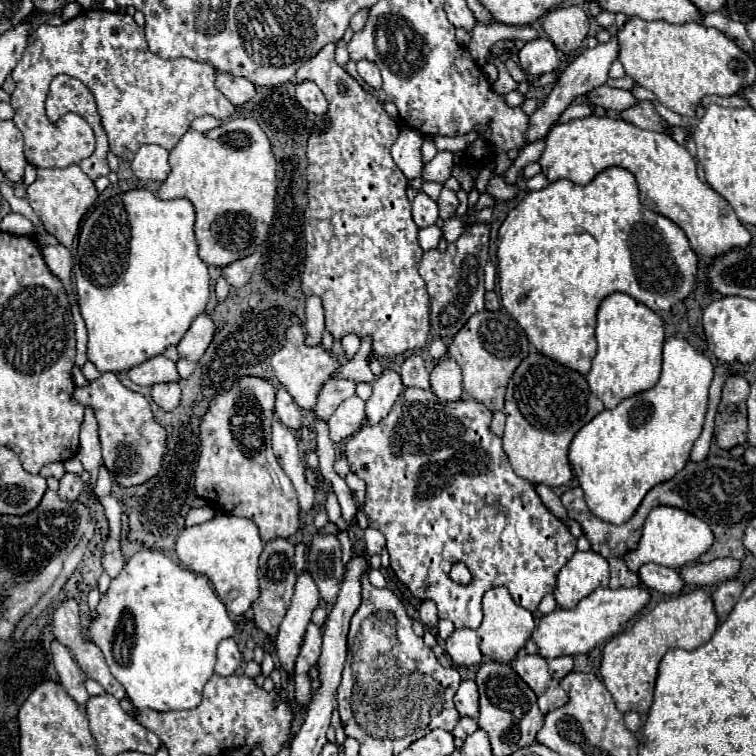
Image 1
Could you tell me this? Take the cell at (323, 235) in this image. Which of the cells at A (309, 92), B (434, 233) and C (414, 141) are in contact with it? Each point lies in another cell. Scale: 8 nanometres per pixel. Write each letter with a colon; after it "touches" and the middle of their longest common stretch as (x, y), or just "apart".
A: touches (319, 89)
B: touches (418, 241)
C: touches (393, 158)

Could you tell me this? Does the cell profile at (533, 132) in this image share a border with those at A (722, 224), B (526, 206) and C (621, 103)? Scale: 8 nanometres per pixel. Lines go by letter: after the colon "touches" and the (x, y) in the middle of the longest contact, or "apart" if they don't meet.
A: touches (550, 129)
B: apart
C: touches (593, 89)

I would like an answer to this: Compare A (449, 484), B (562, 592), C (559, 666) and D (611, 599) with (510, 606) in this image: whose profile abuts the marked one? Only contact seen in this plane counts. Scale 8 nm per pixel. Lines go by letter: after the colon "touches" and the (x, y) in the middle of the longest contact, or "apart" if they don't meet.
A: touches (509, 595)
B: apart
C: apart
D: touches (534, 629)

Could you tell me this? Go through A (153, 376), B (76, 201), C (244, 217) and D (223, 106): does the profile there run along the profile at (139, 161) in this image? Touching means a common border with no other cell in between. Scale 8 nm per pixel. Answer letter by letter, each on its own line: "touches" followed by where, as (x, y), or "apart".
A: apart
B: apart
C: touches (170, 169)
D: touches (150, 143)

